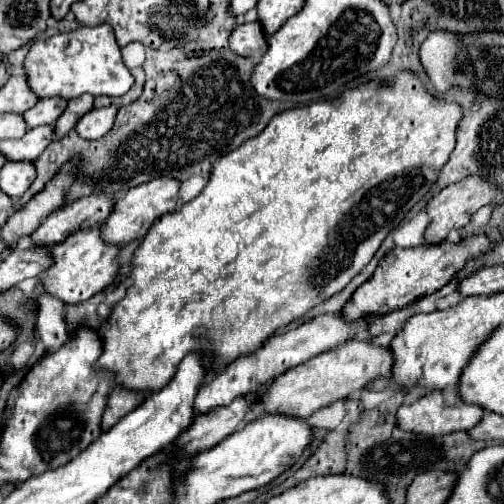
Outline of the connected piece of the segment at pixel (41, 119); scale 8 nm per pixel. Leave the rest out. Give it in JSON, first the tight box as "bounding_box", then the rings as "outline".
{"bounding_box":[23,97,67,129],"outline":[[[57,97],[43,99],[35,107],[23,113],[23,121],[27,123],[29,129],[39,127],[39,125],[53,125],[65,107],[67,107],[67,101],[61,101]]]}

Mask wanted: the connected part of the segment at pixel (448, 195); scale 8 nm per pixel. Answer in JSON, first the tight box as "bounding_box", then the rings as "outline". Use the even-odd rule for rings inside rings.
{"bounding_box":[425,177,497,245],"outline":[[[467,177],[459,183],[453,183],[445,189],[441,189],[439,193],[433,195],[433,199],[425,205],[425,211],[429,215],[429,225],[425,229],[425,243],[427,245],[439,245],[441,241],[447,239],[451,229],[461,229],[469,223],[471,215],[475,211],[479,211],[483,205],[489,205],[497,195],[497,189],[489,185],[489,181],[481,179],[481,177]]]}

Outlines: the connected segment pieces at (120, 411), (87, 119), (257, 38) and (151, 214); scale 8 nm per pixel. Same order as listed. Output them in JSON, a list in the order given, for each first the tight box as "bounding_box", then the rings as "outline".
[{"bounding_box":[101,387,143,431],"outline":[[[115,387],[107,399],[107,409],[105,409],[103,419],[101,419],[101,431],[107,431],[109,427],[113,427],[121,417],[131,413],[141,401],[143,401],[143,393]]]},{"bounding_box":[75,107,117,141],"outline":[[[115,107],[91,109],[91,111],[85,113],[85,115],[81,117],[81,121],[75,125],[75,131],[77,131],[79,137],[83,137],[83,139],[89,139],[89,141],[99,139],[99,137],[103,137],[103,135],[113,127],[115,113],[117,113]]]},{"bounding_box":[229,21,267,61],"outline":[[[259,21],[237,25],[229,37],[229,47],[239,57],[249,57],[259,61],[267,53],[267,39]]]},{"bounding_box":[101,177,179,245],"outline":[[[159,177],[149,183],[141,183],[133,187],[133,191],[127,191],[123,197],[119,197],[113,205],[111,215],[105,219],[101,225],[101,239],[107,245],[127,245],[135,239],[143,239],[147,231],[151,229],[153,221],[159,219],[165,213],[173,213],[177,209],[177,191],[179,191],[179,181],[171,177]]]}]

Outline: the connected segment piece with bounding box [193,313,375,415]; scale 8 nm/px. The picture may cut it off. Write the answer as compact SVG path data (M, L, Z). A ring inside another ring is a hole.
M335 313L335 315L319 315L319 317L299 325L293 331L287 331L283 335L273 335L253 355L239 357L237 361L227 365L221 373L211 377L207 381L207 385L203 385L203 389L199 389L197 401L193 401L193 413L197 413L197 415L209 413L209 409L219 409L221 405L229 405L229 401L233 401L233 397L245 397L245 393L253 393L253 389L261 389L261 385L271 383L273 379L283 375L287 369L315 357L317 353L333 349L335 345L341 345L343 341L349 341L353 333L357 333L361 329L367 329L367 325L373 319L375 317L371 317L369 321L361 319L361 321L349 325L349 321L345 321L339 313Z

